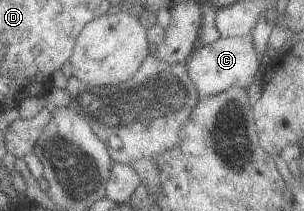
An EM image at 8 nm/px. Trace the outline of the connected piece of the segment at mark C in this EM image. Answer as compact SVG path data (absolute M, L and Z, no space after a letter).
M245 33L245 35L219 37L213 43L202 46L200 49L193 48L184 65L188 79L193 83L198 98L201 98L221 93L229 87L246 89L257 73L259 63L253 48L251 33Z

